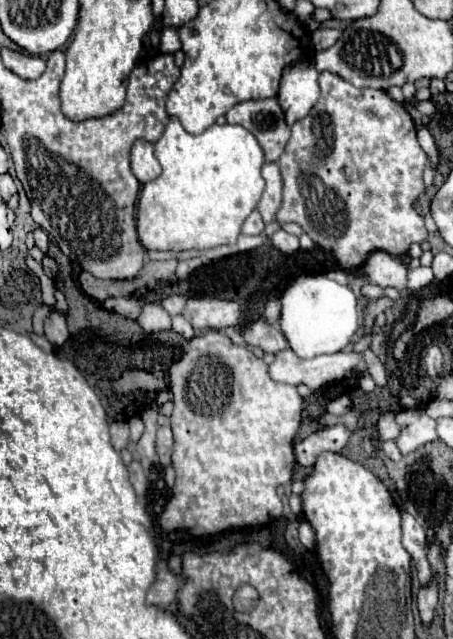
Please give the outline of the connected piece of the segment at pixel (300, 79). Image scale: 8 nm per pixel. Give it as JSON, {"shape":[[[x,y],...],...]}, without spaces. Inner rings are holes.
{"shape":[[[308,59],[308,63],[298,63],[296,67],[288,67],[284,71],[280,81],[278,105],[286,115],[288,127],[304,119],[318,101],[318,97],[318,71],[312,59]]]}

